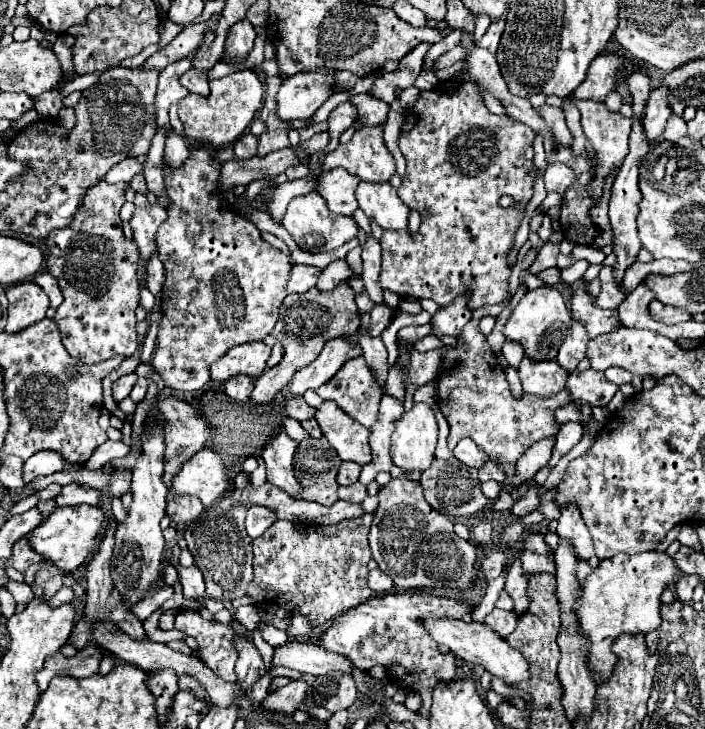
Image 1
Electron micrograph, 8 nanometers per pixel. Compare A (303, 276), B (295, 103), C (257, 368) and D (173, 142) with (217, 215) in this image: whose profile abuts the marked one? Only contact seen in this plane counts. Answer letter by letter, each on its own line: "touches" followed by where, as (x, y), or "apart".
A: touches (287, 279)
B: apart
C: touches (227, 351)
D: touches (182, 163)

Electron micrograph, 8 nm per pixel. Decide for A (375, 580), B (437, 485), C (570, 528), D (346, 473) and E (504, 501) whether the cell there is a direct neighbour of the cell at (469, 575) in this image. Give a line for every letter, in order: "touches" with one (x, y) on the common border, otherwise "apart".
A: touches (387, 574)
B: touches (432, 506)
C: apart
D: apart
E: apart

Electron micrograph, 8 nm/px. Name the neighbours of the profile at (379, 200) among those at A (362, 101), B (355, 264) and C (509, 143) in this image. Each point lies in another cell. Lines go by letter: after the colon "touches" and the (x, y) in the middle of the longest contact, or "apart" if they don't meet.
A: apart
B: apart
C: touches (402, 200)

